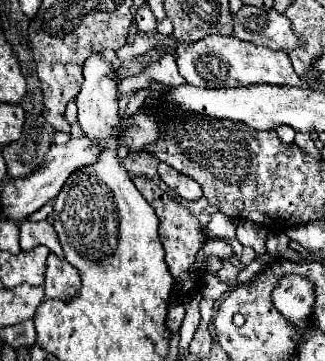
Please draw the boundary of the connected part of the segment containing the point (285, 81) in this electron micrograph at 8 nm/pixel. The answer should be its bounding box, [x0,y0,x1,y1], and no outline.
[178,35,302,89]

